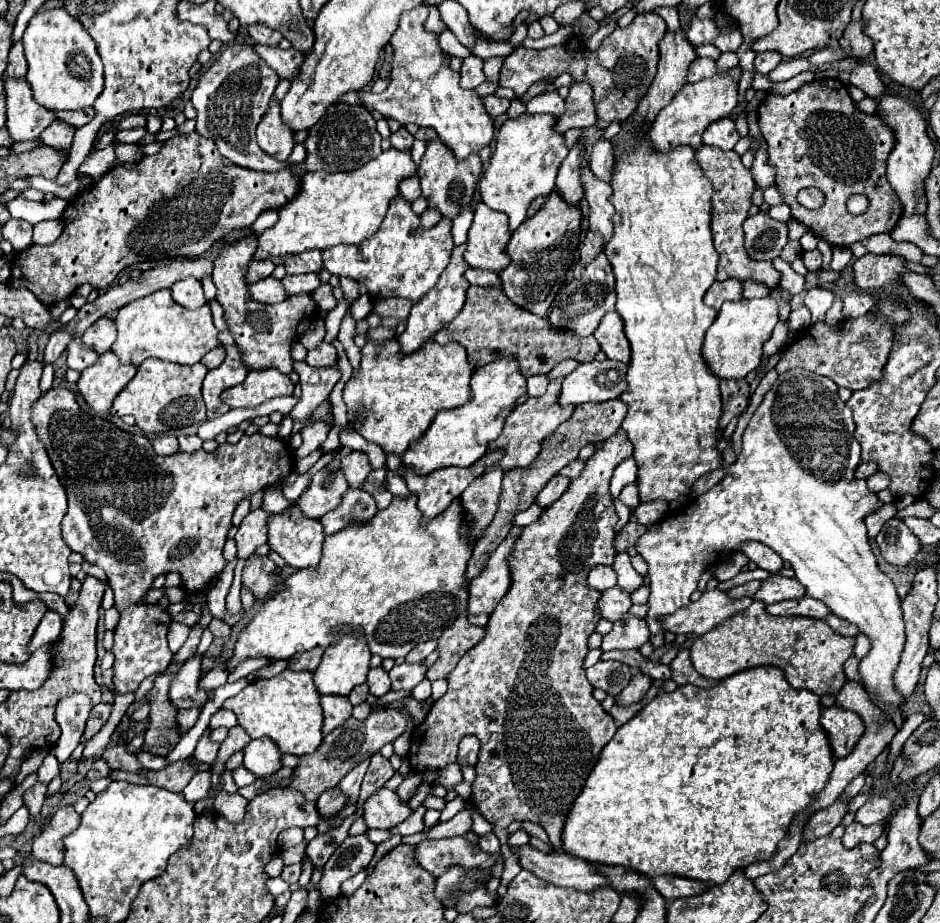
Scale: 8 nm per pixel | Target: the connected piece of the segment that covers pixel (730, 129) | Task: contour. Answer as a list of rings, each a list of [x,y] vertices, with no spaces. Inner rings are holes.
[[[723,117],[717,119],[715,123],[711,123],[707,127],[707,131],[703,133],[703,143],[711,145],[711,147],[719,147],[723,151],[729,151],[735,147],[735,143],[739,141],[739,133],[735,129],[735,119],[733,117]]]

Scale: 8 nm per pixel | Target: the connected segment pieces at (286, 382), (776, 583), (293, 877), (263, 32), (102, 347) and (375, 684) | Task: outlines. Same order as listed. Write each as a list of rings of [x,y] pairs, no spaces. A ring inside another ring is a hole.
[[[263,369],[257,373],[247,373],[245,381],[229,387],[221,393],[221,401],[229,407],[259,407],[275,397],[287,397],[293,395],[295,385],[289,377],[283,373],[277,373],[277,369]]]
[[[771,575],[763,581],[761,589],[753,595],[753,599],[759,599],[767,605],[779,603],[785,599],[801,599],[805,595],[805,587],[799,585],[795,579],[783,577],[783,575]]]
[[[301,863],[289,865],[289,867],[285,867],[285,869],[281,871],[281,877],[283,877],[287,883],[291,883],[291,885],[295,885],[295,883],[299,881],[299,875],[301,875]]]
[[[253,25],[249,27],[249,35],[253,41],[281,41],[281,33],[265,27],[265,25]]]
[[[101,317],[101,319],[97,319],[97,321],[83,333],[81,341],[83,341],[83,345],[87,345],[89,349],[93,349],[93,351],[97,351],[97,353],[105,353],[105,351],[109,351],[109,347],[113,345],[115,337],[117,337],[117,329],[115,329],[113,319]]]
[[[371,667],[369,673],[367,673],[367,681],[365,683],[369,685],[369,691],[375,697],[385,695],[391,689],[391,681],[389,681],[387,671],[383,667]]]

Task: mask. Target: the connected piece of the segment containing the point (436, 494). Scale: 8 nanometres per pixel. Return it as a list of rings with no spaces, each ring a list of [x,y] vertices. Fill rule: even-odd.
[[[495,449],[495,451],[489,451],[487,455],[483,455],[479,461],[475,461],[475,465],[469,465],[469,467],[465,467],[465,469],[461,469],[461,467],[443,467],[443,469],[435,469],[435,471],[431,471],[431,473],[427,473],[427,475],[417,475],[417,473],[413,473],[413,469],[407,467],[407,465],[403,465],[403,461],[401,461],[399,457],[387,457],[387,467],[389,467],[391,471],[403,471],[403,473],[405,473],[403,477],[405,477],[405,481],[407,481],[409,491],[417,495],[417,507],[419,507],[419,511],[421,511],[423,517],[425,517],[423,521],[429,521],[429,519],[433,519],[435,515],[439,515],[441,511],[445,511],[445,509],[451,505],[451,501],[457,499],[457,497],[465,491],[465,487],[467,487],[475,477],[479,477],[481,473],[485,473],[485,469],[491,467],[491,465],[495,465],[501,457],[503,457],[503,449]]]

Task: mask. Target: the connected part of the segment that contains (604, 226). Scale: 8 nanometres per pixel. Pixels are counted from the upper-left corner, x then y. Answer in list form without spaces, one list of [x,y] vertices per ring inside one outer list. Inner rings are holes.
[[[583,161],[583,169],[581,169],[581,181],[583,181],[583,189],[585,189],[585,197],[589,201],[589,229],[593,233],[599,233],[603,237],[603,241],[611,241],[613,237],[613,215],[615,215],[615,207],[611,205],[611,185],[597,179],[591,171],[587,161]]]

